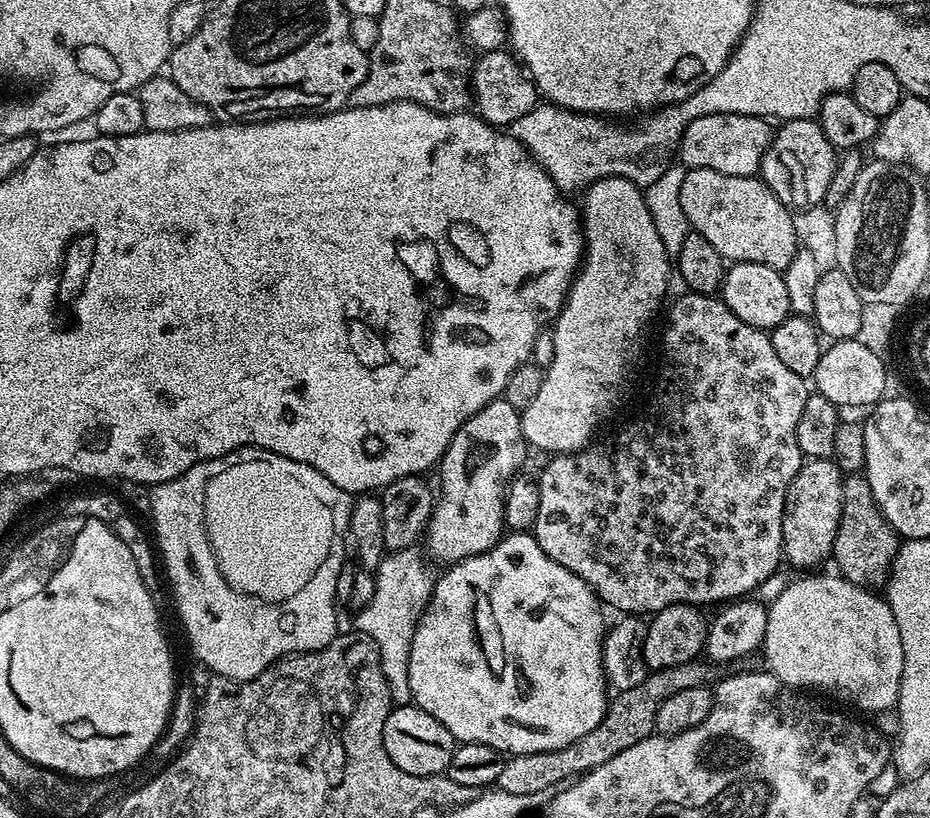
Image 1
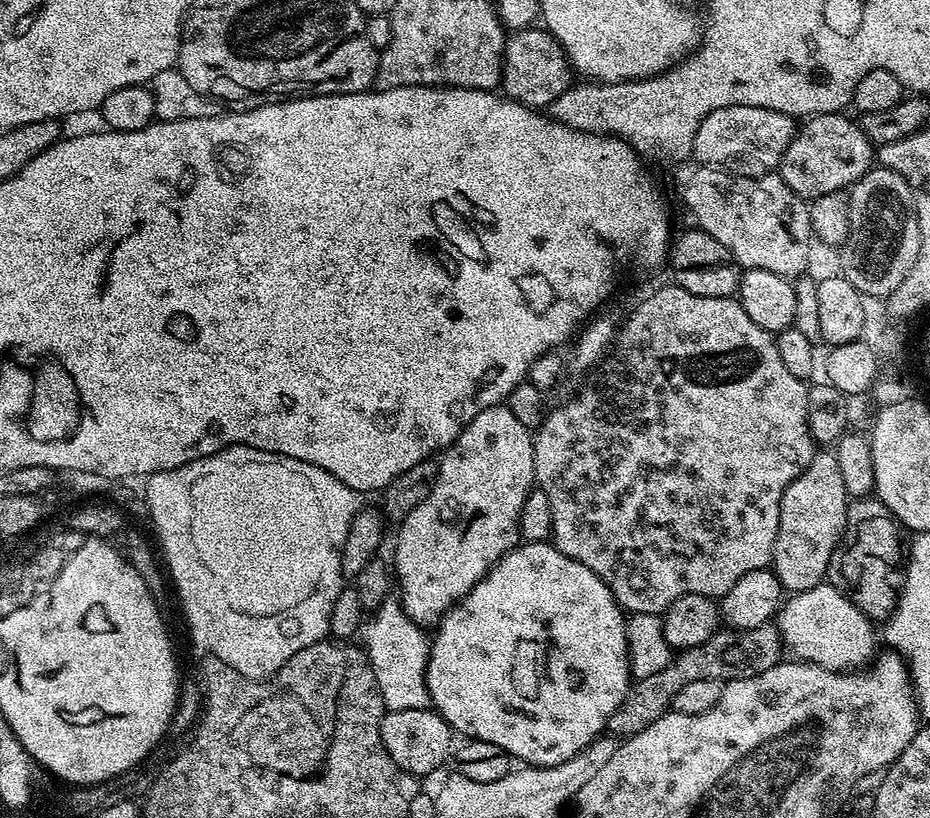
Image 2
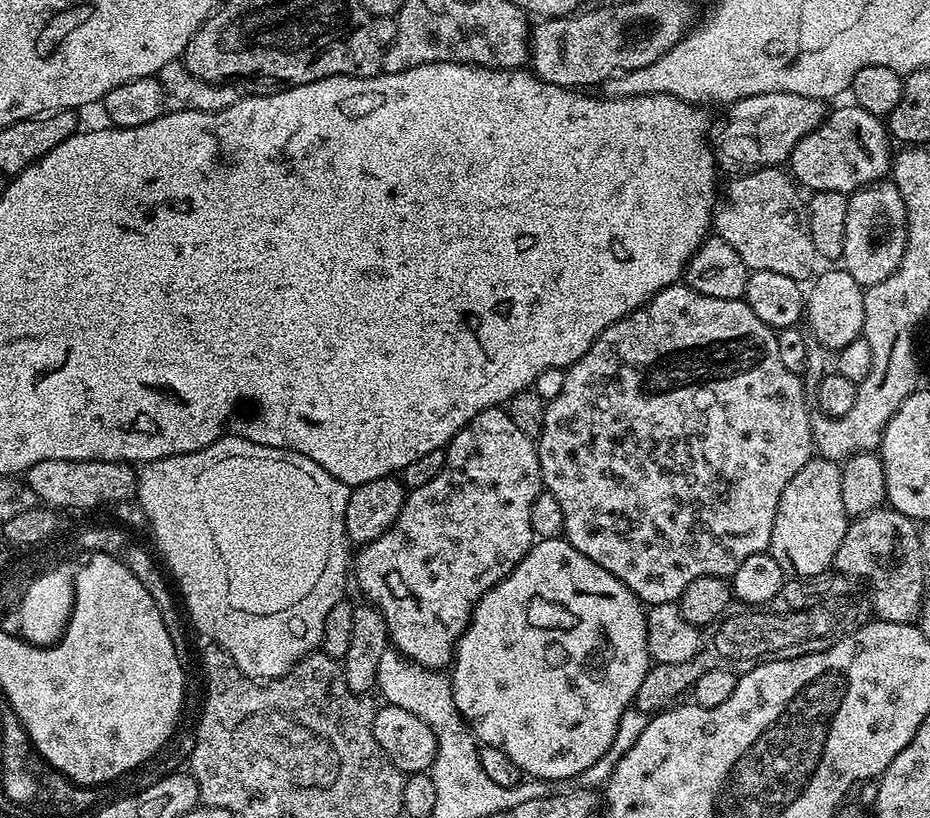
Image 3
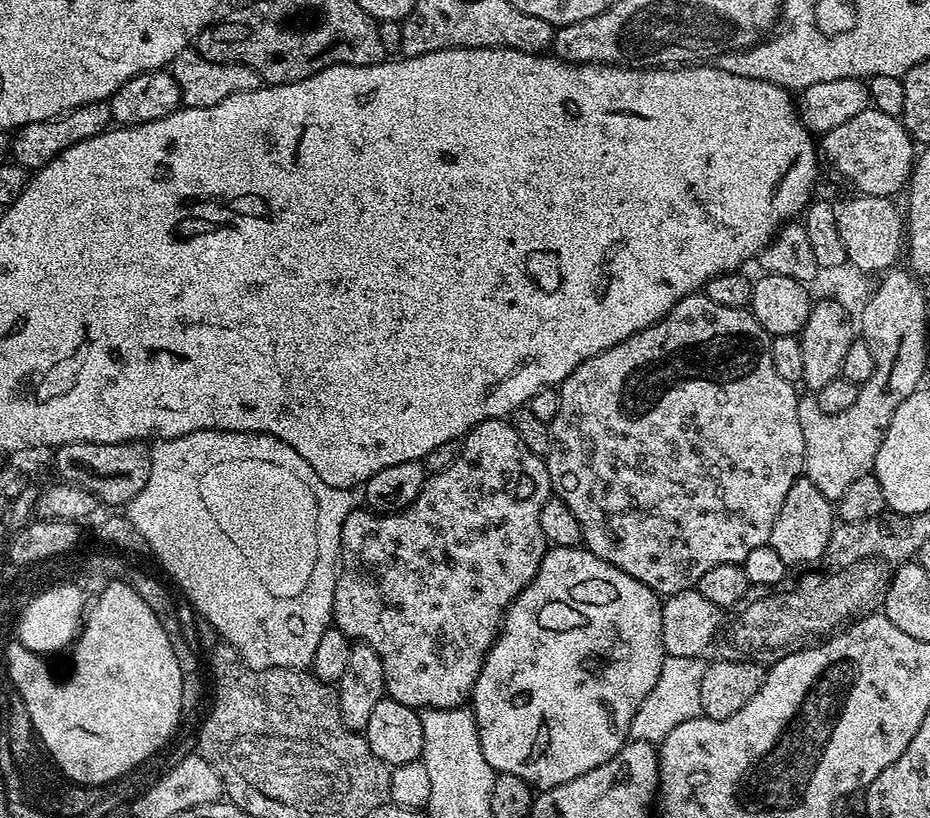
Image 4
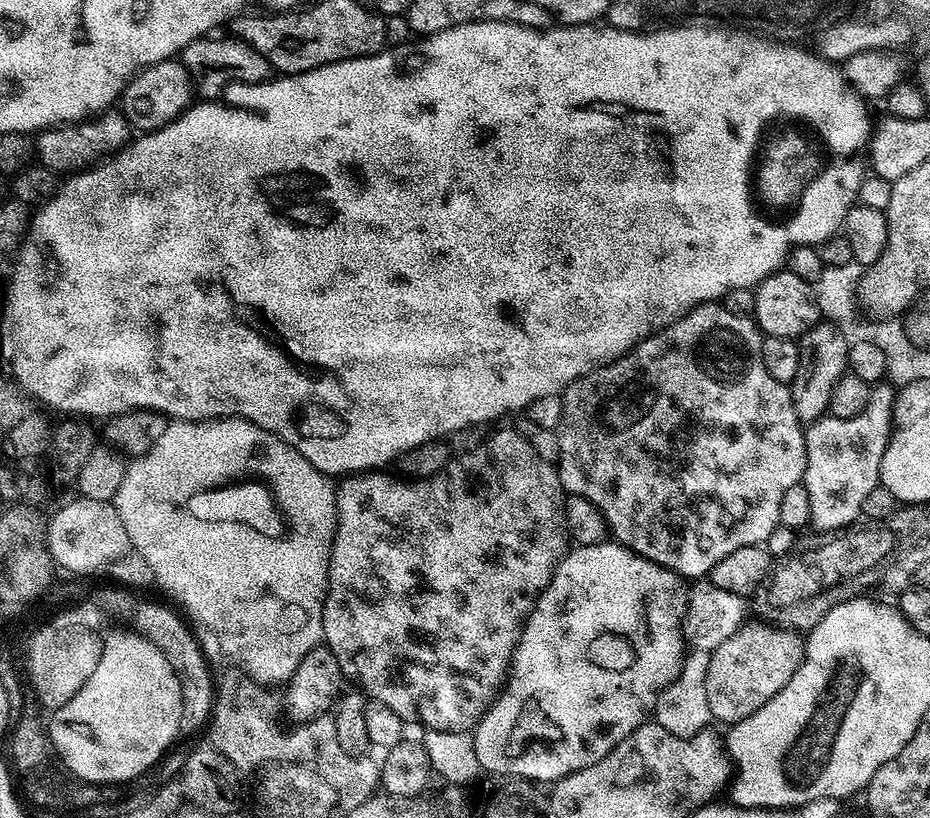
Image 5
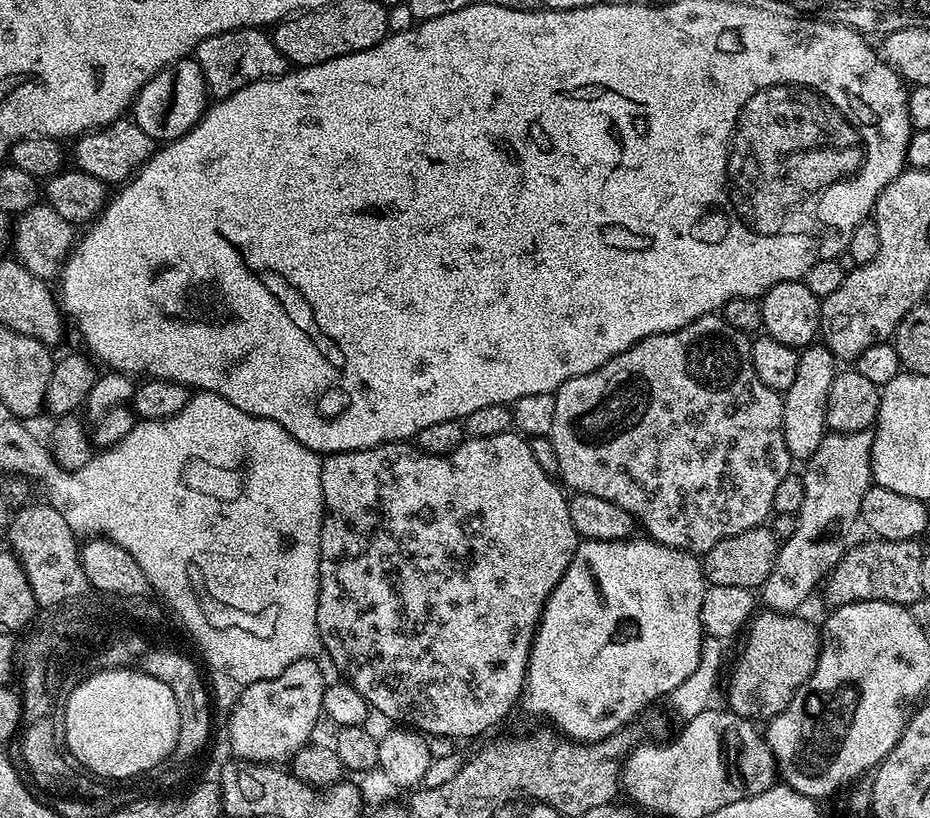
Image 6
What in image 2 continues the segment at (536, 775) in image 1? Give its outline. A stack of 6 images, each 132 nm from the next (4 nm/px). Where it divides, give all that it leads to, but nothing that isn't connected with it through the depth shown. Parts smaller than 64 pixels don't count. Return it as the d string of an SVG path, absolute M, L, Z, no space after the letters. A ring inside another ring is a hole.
M779 627L772 632L759 632L756 628L749 632L737 631L735 635L728 630L717 630L702 646L685 648L658 674L650 674L650 678L636 680L629 687L628 696L618 706L618 710L608 719L607 731L617 738L627 738L646 730L672 706L674 694L682 690L690 682L698 682L702 678L711 680L741 680L754 678L766 669L778 663L777 657L768 656L768 648L780 648L782 637Z

